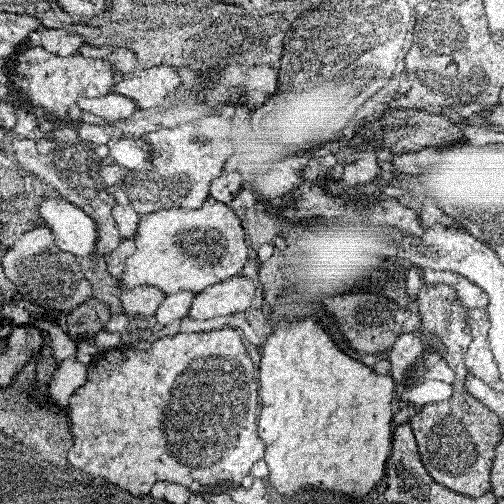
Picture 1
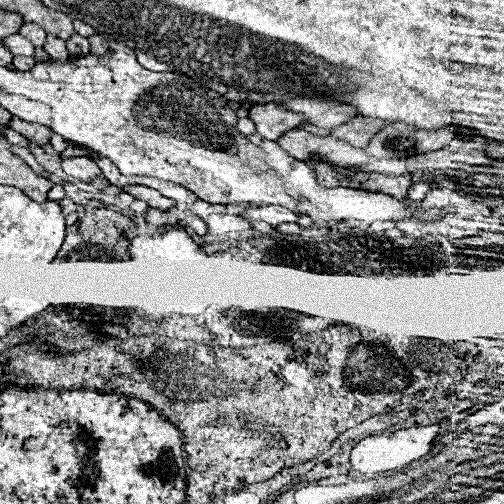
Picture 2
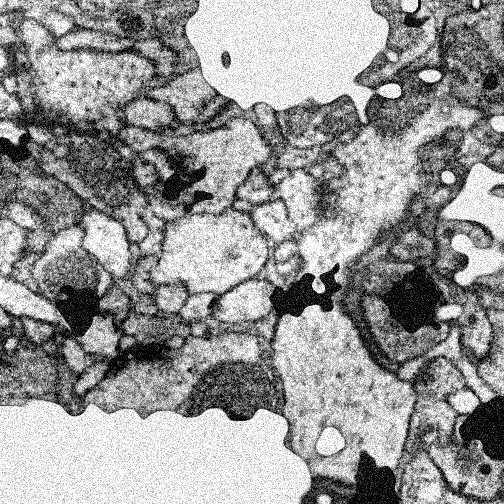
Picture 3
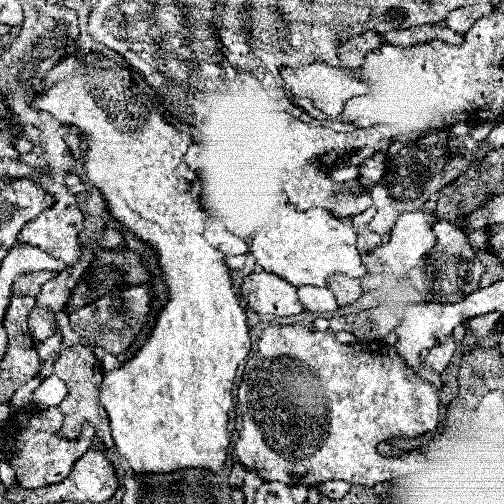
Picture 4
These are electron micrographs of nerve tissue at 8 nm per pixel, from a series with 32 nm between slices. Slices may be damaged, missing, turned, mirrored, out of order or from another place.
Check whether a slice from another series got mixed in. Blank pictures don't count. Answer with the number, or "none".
2

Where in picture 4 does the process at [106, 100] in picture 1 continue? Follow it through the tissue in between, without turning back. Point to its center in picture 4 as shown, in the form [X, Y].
[363, 112]

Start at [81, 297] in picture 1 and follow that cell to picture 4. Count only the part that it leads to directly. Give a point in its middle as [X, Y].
[451, 271]

